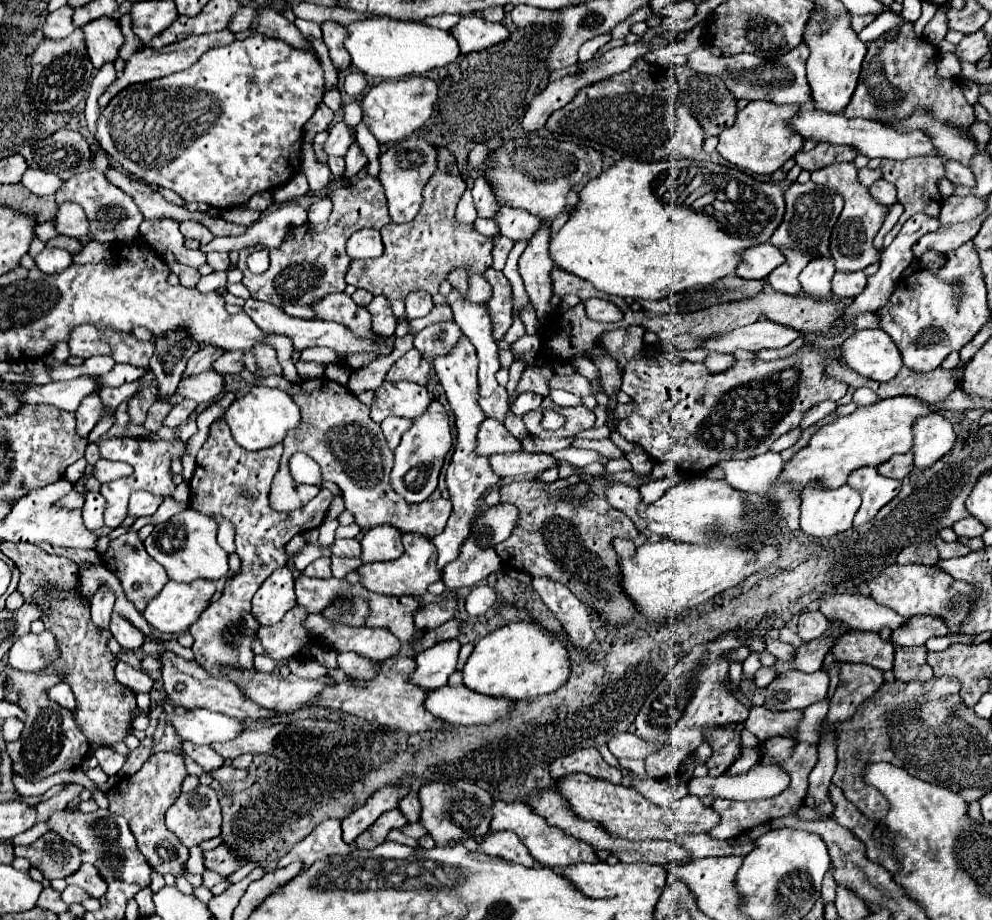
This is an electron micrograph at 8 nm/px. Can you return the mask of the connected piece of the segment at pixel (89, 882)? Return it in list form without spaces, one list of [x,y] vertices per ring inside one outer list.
[[[86,863],[76,873],[68,875],[66,881],[74,883],[74,885],[80,885],[94,899],[100,899],[106,893],[106,883],[98,875],[98,871],[92,865],[86,865]]]

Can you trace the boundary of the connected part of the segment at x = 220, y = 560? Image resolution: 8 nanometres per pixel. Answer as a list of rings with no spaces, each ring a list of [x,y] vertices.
[[[184,509],[182,513],[174,515],[166,523],[154,527],[154,531],[144,541],[148,555],[158,561],[170,579],[174,581],[194,581],[194,579],[208,579],[218,581],[228,573],[228,553],[216,541],[218,525],[212,517],[202,515],[194,509]]]

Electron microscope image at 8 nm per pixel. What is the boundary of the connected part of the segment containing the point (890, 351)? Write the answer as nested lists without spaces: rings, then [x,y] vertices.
[[[862,329],[842,343],[842,359],[862,377],[890,381],[902,367],[902,357],[894,341],[882,329]]]

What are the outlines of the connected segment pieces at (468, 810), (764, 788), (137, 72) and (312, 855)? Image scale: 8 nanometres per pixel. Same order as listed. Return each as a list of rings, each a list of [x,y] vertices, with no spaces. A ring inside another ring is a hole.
[[[458,781],[454,785],[426,785],[426,789],[420,789],[418,795],[422,803],[422,815],[420,825],[432,835],[438,847],[448,845],[454,839],[468,839],[468,837],[484,837],[488,833],[490,825],[490,801],[492,795],[484,789],[478,789],[478,785],[470,785],[466,781]]]
[[[756,763],[750,771],[738,775],[700,777],[690,781],[690,793],[696,797],[730,799],[730,801],[760,801],[776,797],[790,785],[790,775],[778,765]]]
[[[228,29],[224,31],[218,31],[218,33],[206,33],[206,35],[192,35],[192,37],[186,37],[178,43],[172,43],[168,47],[162,47],[162,49],[140,49],[136,51],[124,65],[124,73],[104,91],[104,95],[98,99],[100,107],[104,109],[108,105],[108,101],[118,95],[122,89],[126,89],[128,85],[132,83],[146,83],[146,81],[152,81],[152,79],[160,79],[160,77],[166,77],[170,73],[176,73],[176,71],[184,71],[188,69],[190,65],[194,65],[208,49],[212,47],[224,47],[228,43],[234,41],[234,33],[230,33]]]
[[[328,819],[316,829],[298,841],[284,857],[278,859],[278,867],[286,867],[292,861],[304,861],[304,867],[312,865],[316,859],[328,857],[328,855],[346,855],[350,847],[342,841],[342,829],[338,819]]]

